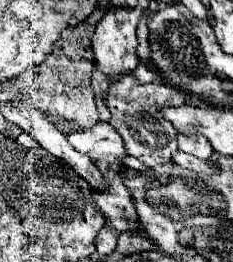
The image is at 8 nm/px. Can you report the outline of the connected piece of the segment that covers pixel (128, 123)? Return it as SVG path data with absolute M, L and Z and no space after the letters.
M133 74L121 76L121 80L115 80L115 84L111 84L107 90L107 106L111 112L109 124L123 138L129 154L141 160L147 168L153 168L173 162L171 156L177 152L177 130L167 120L163 120L157 104L149 98L175 98L175 90L165 88L159 82L141 84Z

